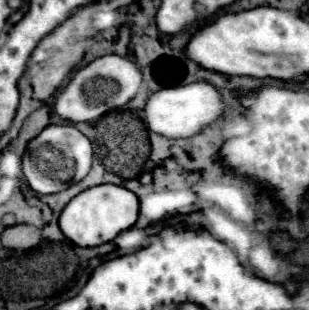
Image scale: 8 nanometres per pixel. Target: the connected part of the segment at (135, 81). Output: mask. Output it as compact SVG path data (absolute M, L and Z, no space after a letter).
M106 55L106 57L100 57L92 63L88 63L82 69L78 69L70 77L66 87L56 95L52 109L58 117L68 119L72 123L92 121L92 119L98 119L100 115L104 115L110 109L126 105L136 95L140 81L142 81L140 69L134 63L122 59L120 55Z

